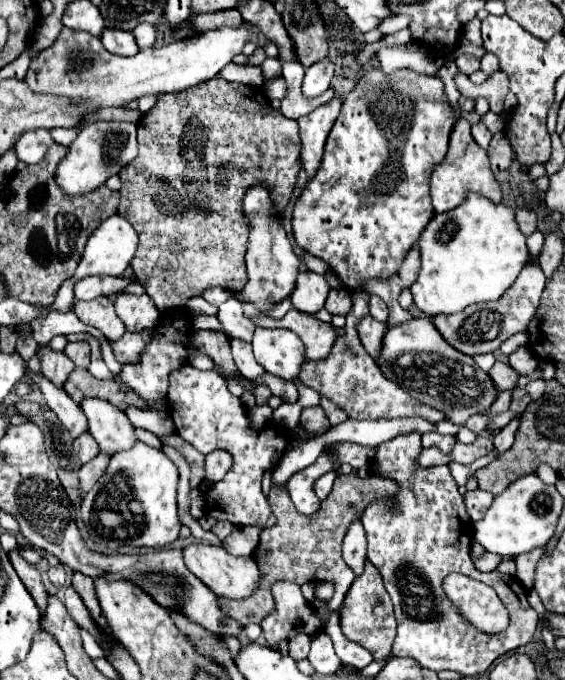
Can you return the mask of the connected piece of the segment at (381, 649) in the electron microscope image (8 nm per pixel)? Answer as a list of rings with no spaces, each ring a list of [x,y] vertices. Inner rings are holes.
[[[367,561],[365,571],[361,577],[357,577],[345,595],[345,601],[339,609],[339,623],[341,631],[349,641],[355,641],[363,649],[367,649],[373,659],[383,659],[391,655],[391,645],[395,639],[395,615],[393,615],[393,605],[391,599],[383,587],[383,579],[379,571]]]

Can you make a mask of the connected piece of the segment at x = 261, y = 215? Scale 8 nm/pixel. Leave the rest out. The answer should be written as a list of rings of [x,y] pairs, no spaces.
[[[251,187],[245,193],[243,199],[243,209],[247,219],[251,221],[251,229],[249,229],[249,249],[247,249],[247,273],[249,273],[249,281],[247,285],[235,293],[239,299],[259,307],[261,313],[267,313],[273,305],[281,303],[283,299],[291,297],[291,291],[295,289],[295,279],[299,273],[299,257],[293,253],[293,247],[285,235],[283,223],[279,217],[275,217],[273,213],[273,203],[271,203],[271,195],[267,187]]]

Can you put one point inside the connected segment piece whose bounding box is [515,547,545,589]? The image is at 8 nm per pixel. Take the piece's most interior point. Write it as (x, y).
(525, 569)

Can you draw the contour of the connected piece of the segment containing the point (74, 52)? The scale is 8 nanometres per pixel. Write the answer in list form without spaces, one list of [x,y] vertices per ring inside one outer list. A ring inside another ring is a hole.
[[[241,23],[241,27],[237,29],[207,31],[203,35],[185,41],[175,41],[159,49],[143,49],[135,57],[111,55],[97,37],[63,27],[59,39],[31,61],[25,83],[35,93],[69,97],[81,107],[125,107],[127,103],[143,95],[183,91],[211,79],[227,63],[231,63],[235,55],[241,53],[243,45],[251,35],[249,27],[249,23]]]

